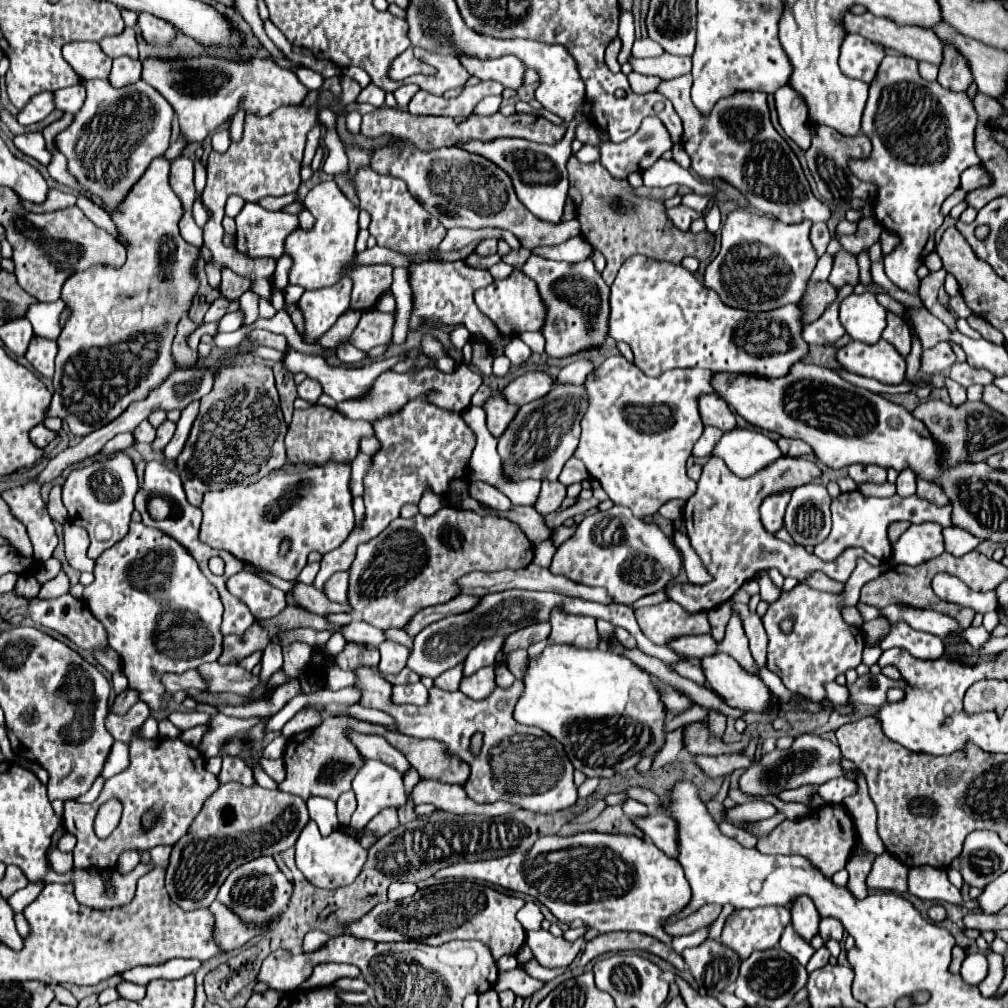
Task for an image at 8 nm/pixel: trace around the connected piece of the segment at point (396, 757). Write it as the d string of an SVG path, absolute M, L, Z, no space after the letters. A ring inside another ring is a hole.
M349 732L349 736L359 746L361 754L365 758L381 760L383 764L397 768L401 774L407 774L407 770L409 770L407 758L399 750L395 750L385 738L381 738L381 736L361 736L361 734L355 734L355 732Z

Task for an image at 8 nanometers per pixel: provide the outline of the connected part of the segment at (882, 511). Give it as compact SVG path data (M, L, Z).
M857 490L855 492L843 492L839 498L835 498L831 504L831 514L833 514L831 532L821 544L815 546L815 554L825 562L835 560L837 556L841 556L841 552L845 548L853 548L853 546L861 546L869 554L877 554L879 560L889 560L891 542L887 538L887 526L893 520L909 520L915 524L929 520L929 522L939 522L941 526L951 524L951 506L937 508L935 504L929 504L927 500L921 500L917 496L901 498L897 494L889 496L889 498L865 498Z

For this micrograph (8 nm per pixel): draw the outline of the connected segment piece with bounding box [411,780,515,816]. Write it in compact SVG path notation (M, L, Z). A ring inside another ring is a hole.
M421 780L411 794L415 804L433 804L439 810L453 814L481 814L481 816L501 816L511 812L515 806L509 802L479 804L471 800L463 786L459 784L441 784L435 780Z

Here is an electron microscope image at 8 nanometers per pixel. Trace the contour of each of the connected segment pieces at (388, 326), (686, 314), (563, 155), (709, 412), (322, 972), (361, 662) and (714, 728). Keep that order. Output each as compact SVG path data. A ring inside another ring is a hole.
M381 310L365 312L361 314L361 320L353 330L349 342L359 350L369 352L379 344L391 344L393 326L395 326L395 312L389 312L389 314Z
M631 256L619 268L619 274L611 286L611 316L609 336L623 340L635 354L635 364L647 376L661 376L671 368L707 368L711 372L731 372L779 378L789 374L793 364L801 362L809 352L809 344L803 340L801 308L787 304L769 312L747 312L725 306L717 292L705 288L691 272L669 262L655 262L645 256Z
M583 104L579 108L579 114L569 124L569 130L567 130L565 138L559 144L553 144L553 146L545 146L545 144L537 144L537 142L529 142L529 140L521 140L521 138L497 138L493 142L461 144L461 148L485 156L487 160L495 162L505 172L509 172L509 176L513 178L513 186L515 186L515 192L517 192L519 200L527 206L527 210L531 214L535 214L541 220L561 222L563 208L565 208L565 198L567 198L567 190L569 190L569 180L565 176L565 172L567 172L565 164L571 156L571 140L575 138L575 126L585 120L583 112L587 112L587 104Z
M701 396L699 414L705 426L715 426L721 432L731 432L737 426L729 404L719 396Z
M319 964L319 966L315 966L311 978L301 988L311 990L311 988L319 988L319 986L331 986L337 978L343 978L343 976L357 978L357 976L361 976L361 970L351 964Z
M347 642L343 652L337 654L337 666L343 670L353 670L355 666L377 666L379 664L379 650L377 646Z
M709 710L709 716L707 716L709 732L713 732L713 736L723 736L723 732L725 732L725 720L727 720L727 716L721 716L721 712Z

